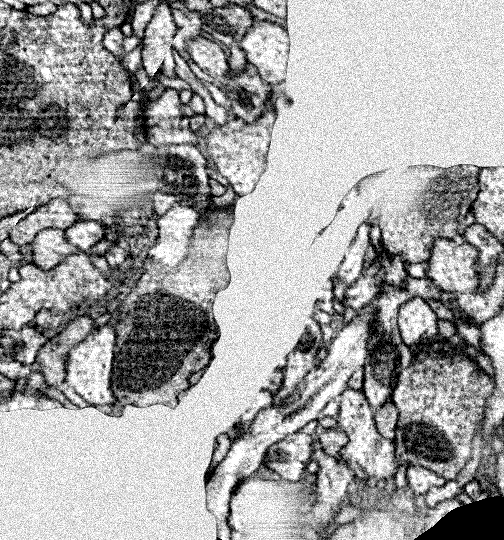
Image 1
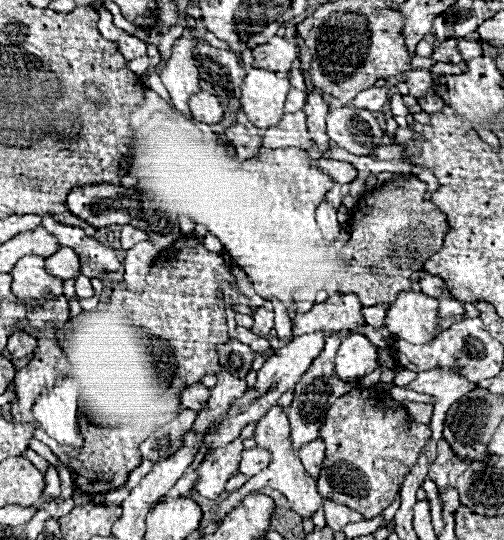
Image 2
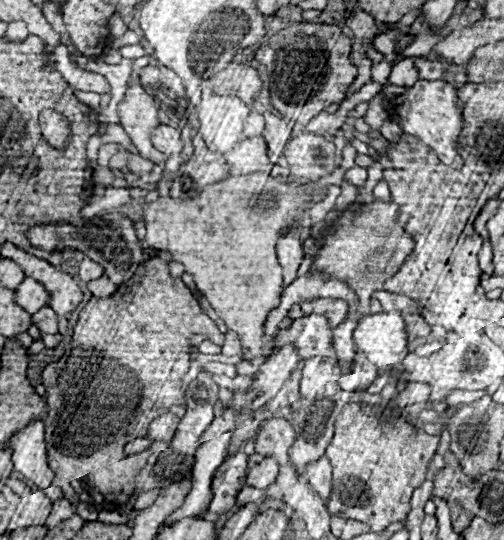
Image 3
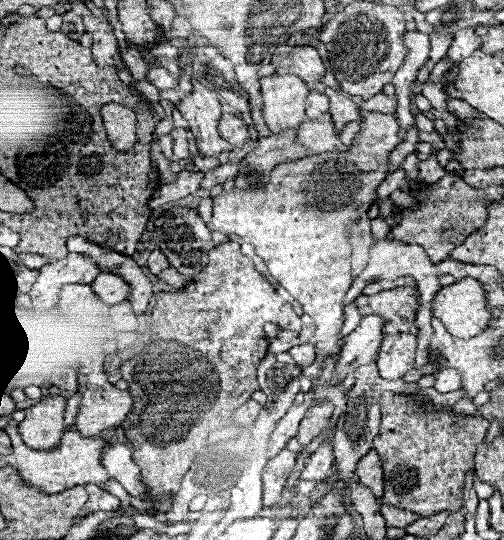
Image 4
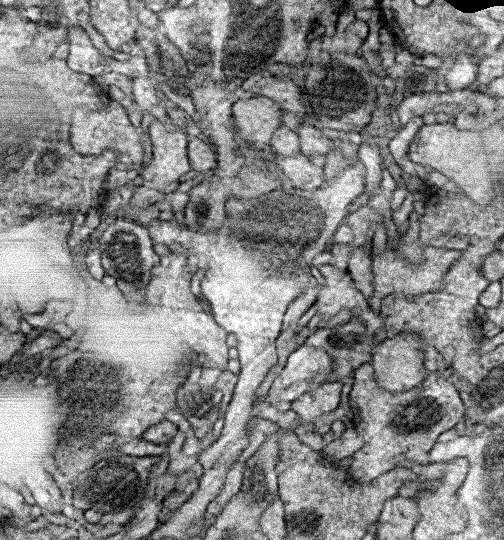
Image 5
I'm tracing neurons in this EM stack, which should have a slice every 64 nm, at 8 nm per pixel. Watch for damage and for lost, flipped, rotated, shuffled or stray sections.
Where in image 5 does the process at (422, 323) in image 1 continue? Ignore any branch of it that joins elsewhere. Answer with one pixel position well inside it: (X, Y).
(327, 400)

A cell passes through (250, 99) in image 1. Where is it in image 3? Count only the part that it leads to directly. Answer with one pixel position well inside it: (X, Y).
(207, 167)

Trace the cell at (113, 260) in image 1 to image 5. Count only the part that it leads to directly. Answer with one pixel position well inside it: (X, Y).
(56, 311)

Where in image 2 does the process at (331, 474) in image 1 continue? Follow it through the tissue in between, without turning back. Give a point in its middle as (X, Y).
(248, 522)

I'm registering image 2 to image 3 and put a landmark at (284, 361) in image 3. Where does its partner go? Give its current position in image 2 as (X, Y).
(319, 335)

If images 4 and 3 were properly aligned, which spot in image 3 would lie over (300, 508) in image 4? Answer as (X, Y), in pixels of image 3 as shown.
(249, 512)

